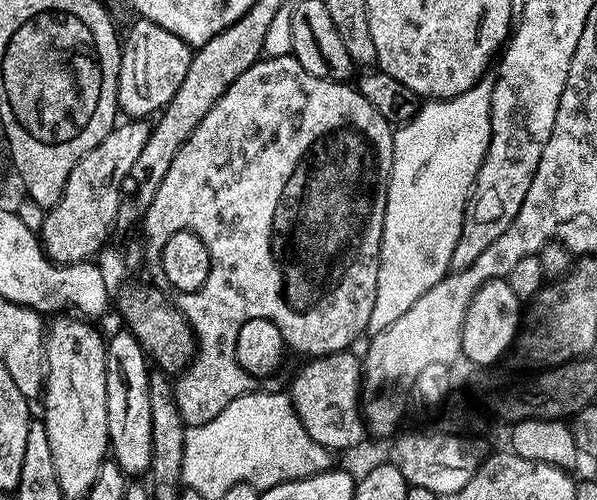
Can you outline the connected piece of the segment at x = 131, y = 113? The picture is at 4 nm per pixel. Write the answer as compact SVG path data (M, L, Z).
M136 18L128 37L123 37L120 49L117 109L133 120L155 117L172 101L174 94L178 94L186 70L190 70L193 51L192 45L182 42L178 34L170 34L170 30L162 30L162 26L154 22Z

